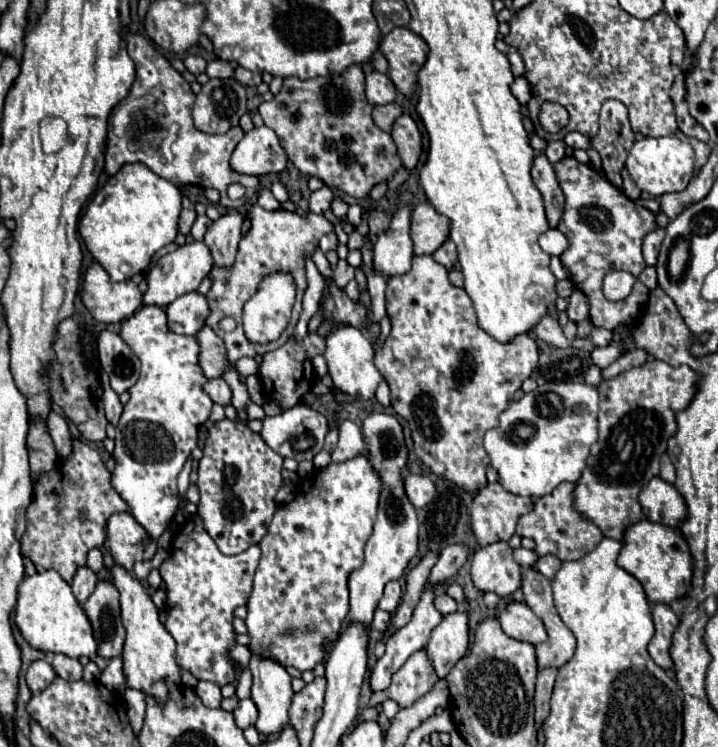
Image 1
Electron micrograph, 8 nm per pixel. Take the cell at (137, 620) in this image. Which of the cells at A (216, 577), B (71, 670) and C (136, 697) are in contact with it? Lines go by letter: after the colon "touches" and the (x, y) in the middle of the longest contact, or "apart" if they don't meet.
A: touches (175, 643)
B: apart
C: touches (137, 689)

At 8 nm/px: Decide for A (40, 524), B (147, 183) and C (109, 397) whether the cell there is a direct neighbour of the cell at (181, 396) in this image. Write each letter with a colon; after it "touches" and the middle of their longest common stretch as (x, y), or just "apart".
A: touches (118, 493)
B: apart
C: touches (119, 416)

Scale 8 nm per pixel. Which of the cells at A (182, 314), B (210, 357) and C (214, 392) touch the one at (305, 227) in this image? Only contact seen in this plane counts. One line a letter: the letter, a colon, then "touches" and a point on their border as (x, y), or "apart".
A: touches (209, 308)
B: touches (225, 347)
C: touches (229, 388)

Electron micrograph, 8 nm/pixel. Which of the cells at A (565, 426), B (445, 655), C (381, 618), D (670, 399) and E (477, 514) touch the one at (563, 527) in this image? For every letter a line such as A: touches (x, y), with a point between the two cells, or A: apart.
A: touches (555, 487)
B: apart
C: apart
D: touches (580, 515)
E: touches (522, 515)

